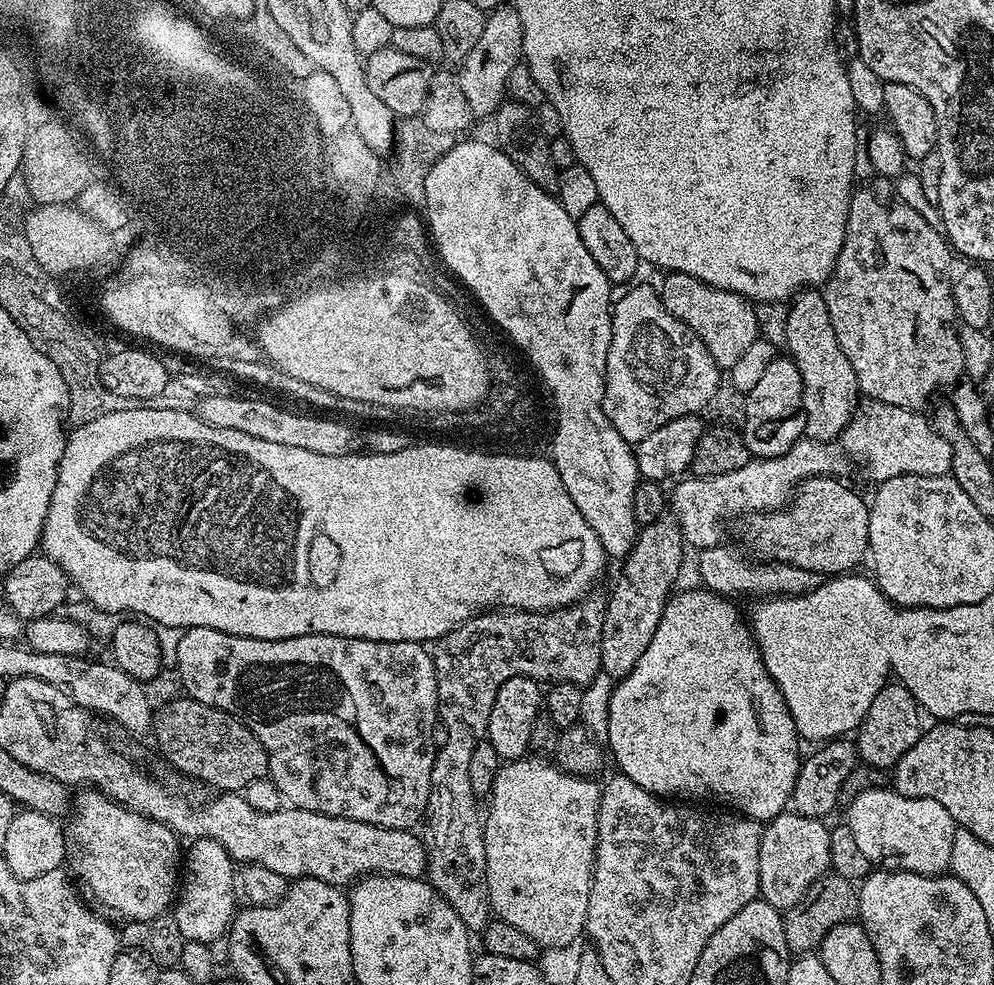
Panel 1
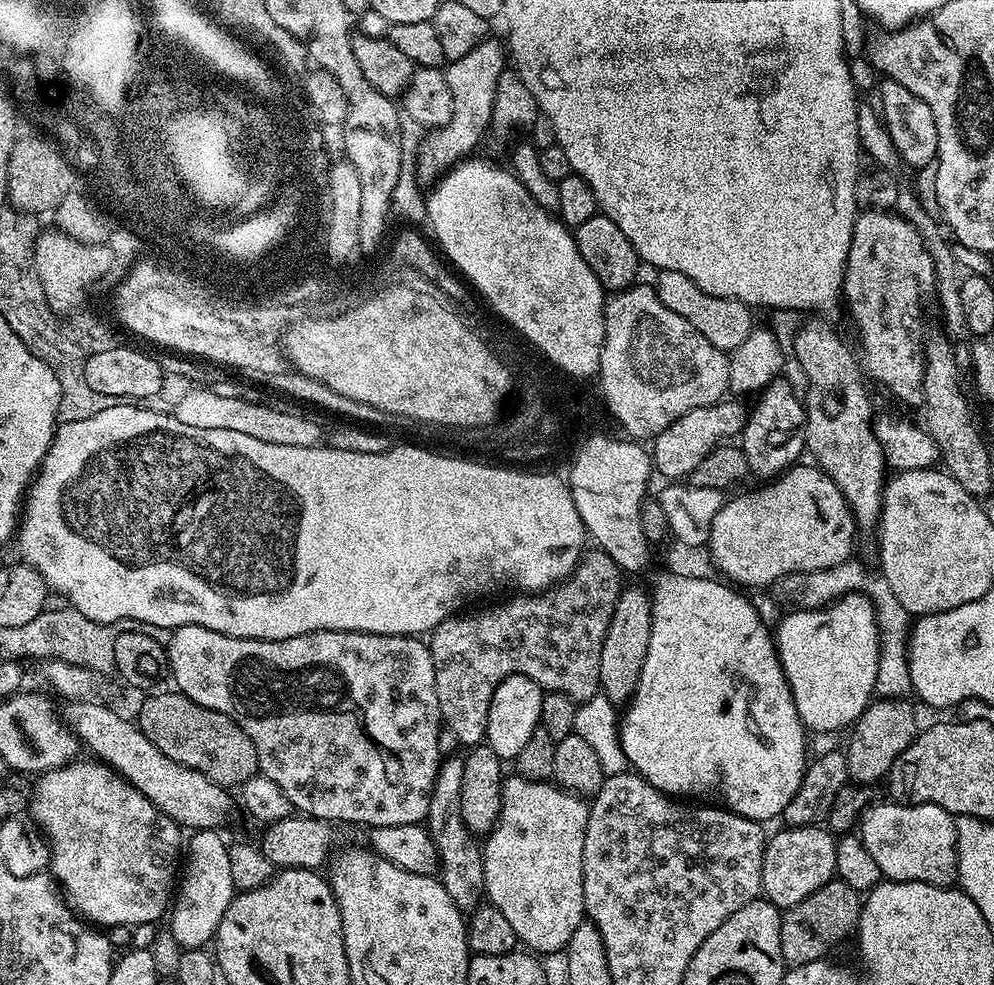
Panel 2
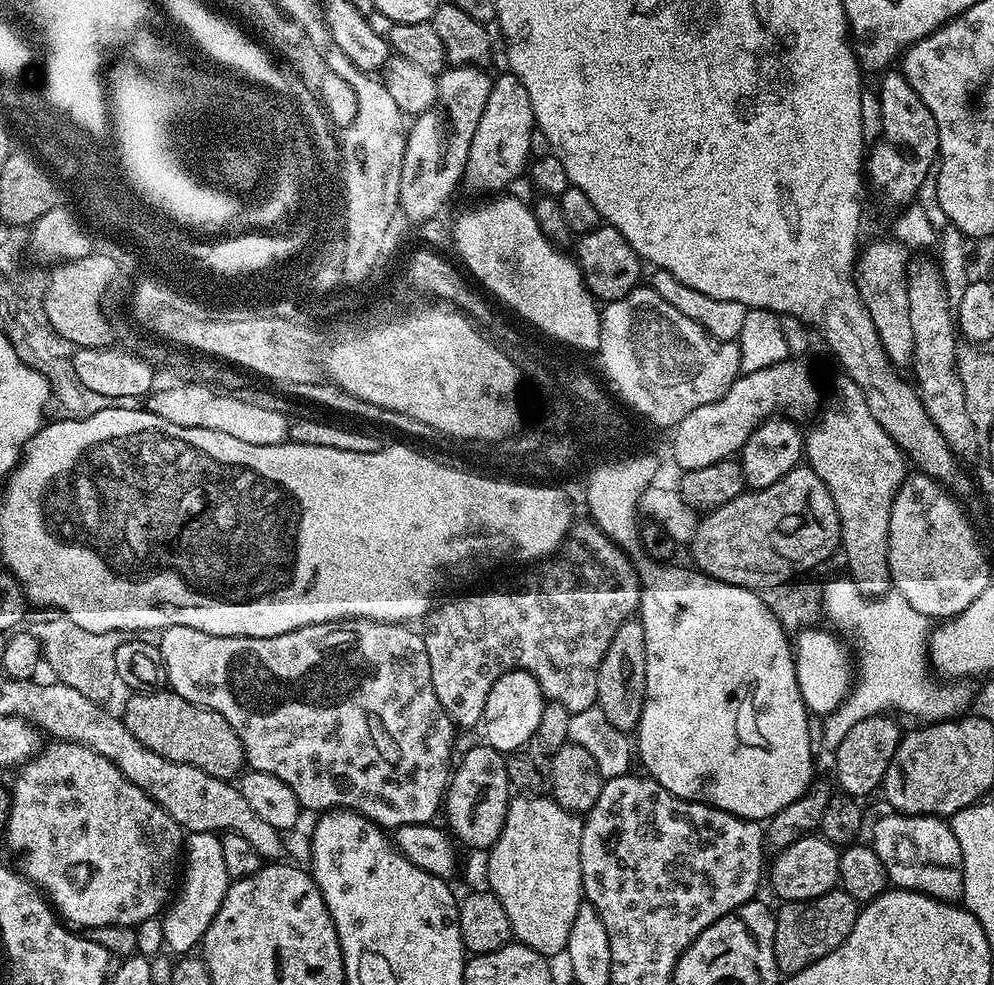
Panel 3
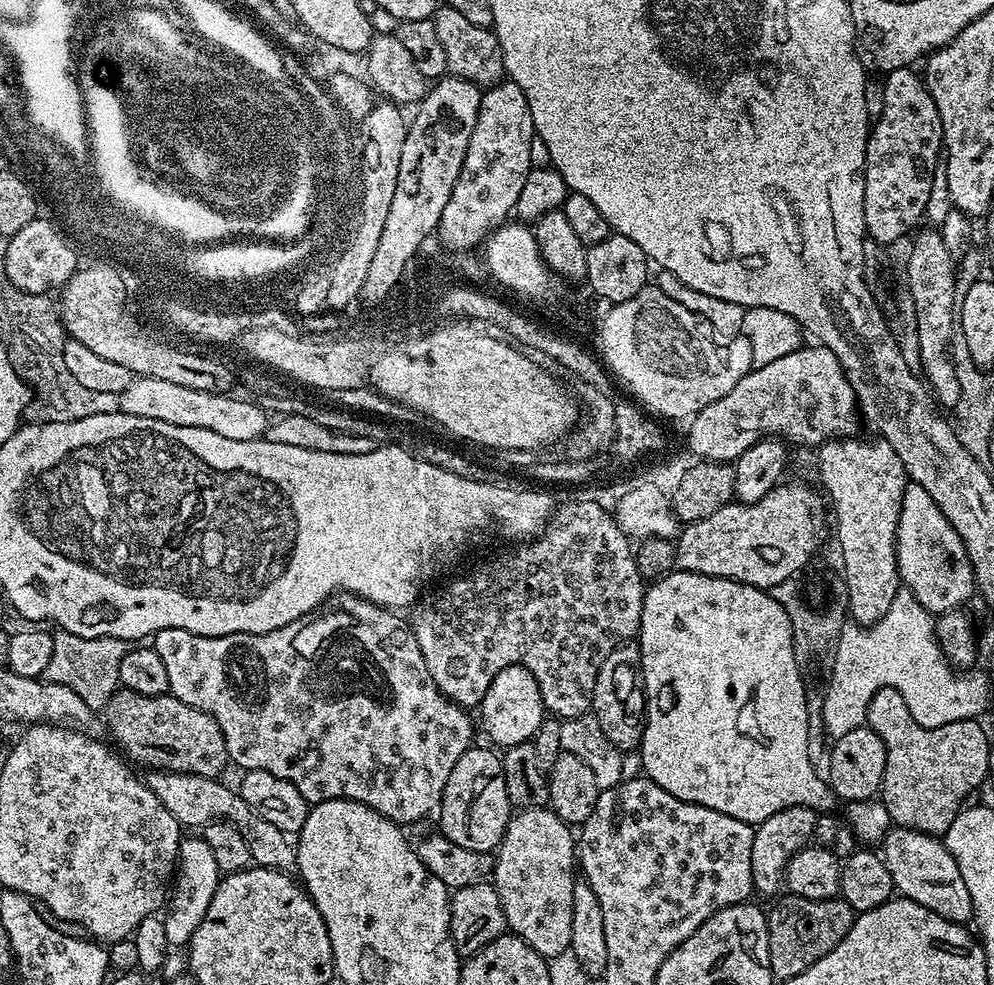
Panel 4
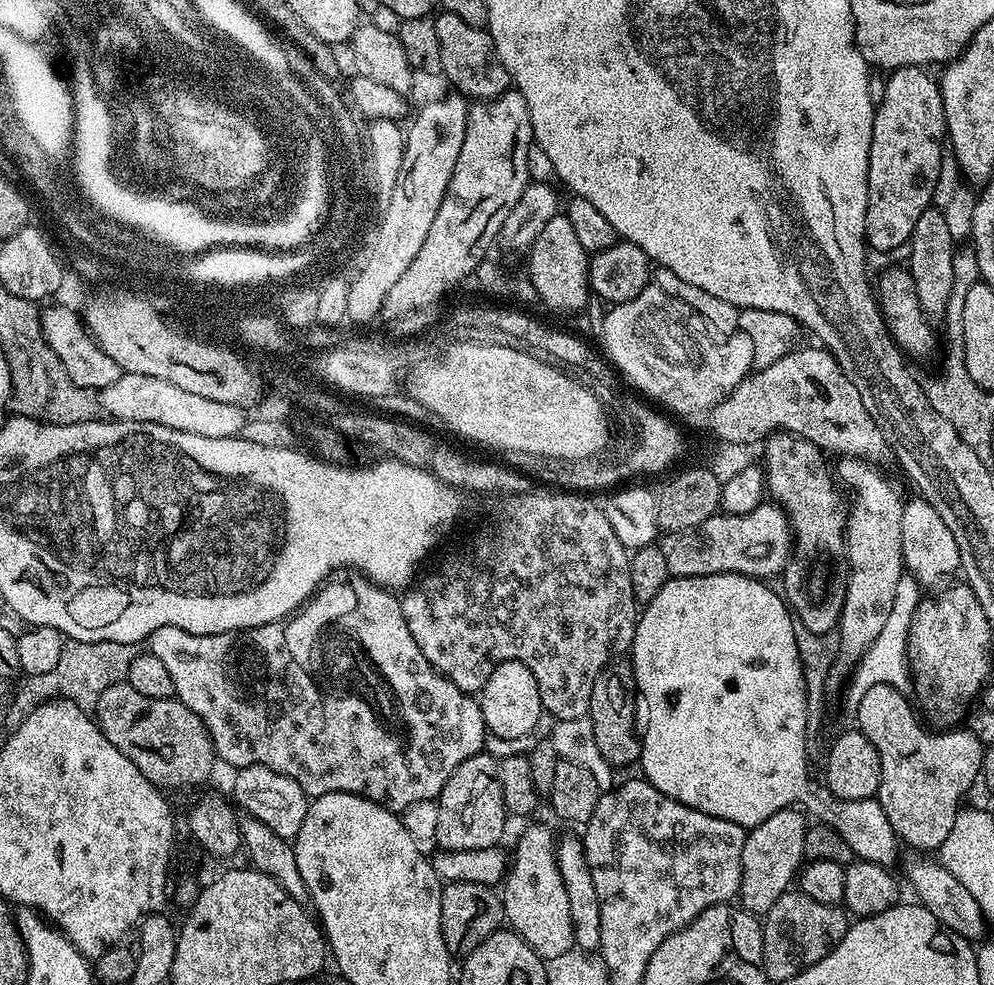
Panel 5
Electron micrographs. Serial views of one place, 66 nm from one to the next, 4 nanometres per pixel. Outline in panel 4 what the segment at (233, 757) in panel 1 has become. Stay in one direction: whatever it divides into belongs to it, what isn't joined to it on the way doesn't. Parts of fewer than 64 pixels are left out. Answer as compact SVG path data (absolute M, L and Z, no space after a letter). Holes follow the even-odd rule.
M121 687L108 700L102 716L107 731L112 731L116 739L115 747L133 765L145 764L148 770L185 772L213 778L219 777L224 767L229 767L226 738L222 736L218 722L214 722L210 714L182 702L176 696L147 696Z

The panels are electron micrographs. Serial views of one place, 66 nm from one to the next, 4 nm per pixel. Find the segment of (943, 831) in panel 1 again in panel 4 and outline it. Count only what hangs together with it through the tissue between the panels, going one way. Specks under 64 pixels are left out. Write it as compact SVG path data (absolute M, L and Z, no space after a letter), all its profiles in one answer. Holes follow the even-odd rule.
M892 826L884 834L882 855L886 870L890 870L890 878L901 897L918 902L918 906L926 906L926 910L934 910L934 914L955 924L967 925L972 920L970 890L966 890L966 882L962 882L962 874L943 839L918 830Z

